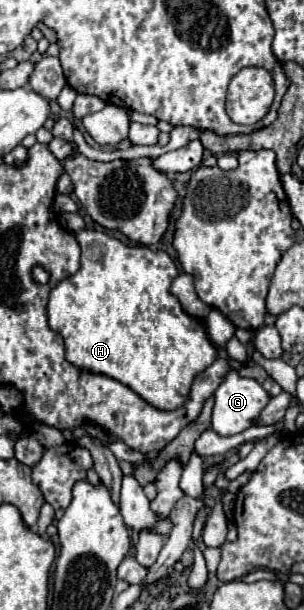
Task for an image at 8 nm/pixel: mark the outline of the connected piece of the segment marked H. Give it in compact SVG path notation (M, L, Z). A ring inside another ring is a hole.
M83 229L75 235L77 243L81 245L81 267L75 275L59 281L49 297L51 297L51 303L47 303L47 317L49 317L49 327L53 331L57 331L63 341L65 341L65 359L75 365L77 369L81 371L87 371L87 373L99 373L99 375L107 375L127 387L131 387L139 397L143 397L147 403L151 403L153 407L157 409L163 409L163 411L171 411L171 409L179 409L185 401L185 397L189 395L189 387L191 387L191 381L195 379L197 373L201 373L203 369L207 369L215 359L217 359L217 347L207 339L207 333L205 333L205 321L203 319L195 319L191 315L187 315L179 303L179 299L169 291L173 279L177 277L177 267L173 263L173 259L165 253L165 251L151 251L149 247L127 247L123 245L119 239L113 239L105 233L97 233L97 231L89 231L89 229Z

